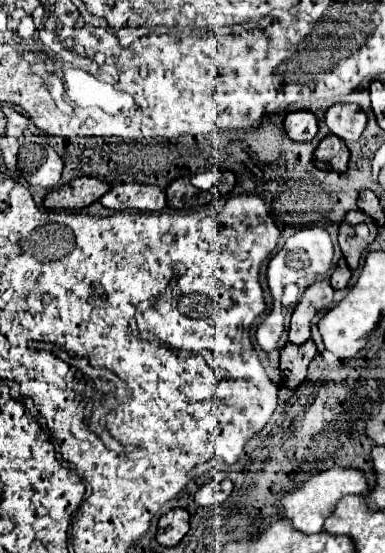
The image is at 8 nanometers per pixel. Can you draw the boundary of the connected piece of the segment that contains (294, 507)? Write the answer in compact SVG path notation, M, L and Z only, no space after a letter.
M332 468L332 470L326 470L326 472L320 472L320 474L312 476L300 488L288 492L280 500L280 514L282 514L282 518L290 520L294 530L304 532L304 534L316 534L316 532L322 530L324 520L334 512L336 502L342 496L346 496L346 494L364 494L364 492L368 492L364 472L360 472L356 468Z

